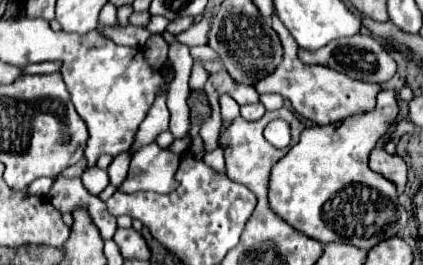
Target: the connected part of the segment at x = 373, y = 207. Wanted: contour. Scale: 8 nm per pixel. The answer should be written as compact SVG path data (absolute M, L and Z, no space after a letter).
M395 91L377 93L375 109L351 115L339 123L307 127L297 145L271 171L271 209L321 243L347 243L371 249L407 227L407 211L397 201L397 187L367 167L369 153L397 119Z

